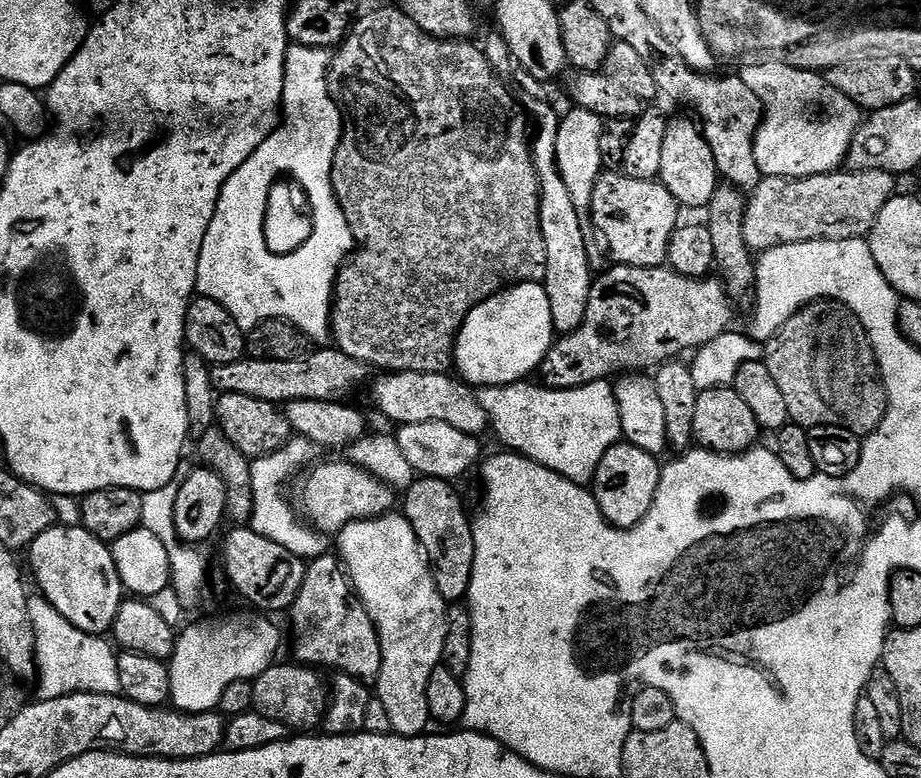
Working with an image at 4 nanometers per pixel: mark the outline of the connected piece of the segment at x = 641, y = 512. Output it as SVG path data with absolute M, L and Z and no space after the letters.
M621 442L606 450L606 458L598 462L596 479L590 485L600 507L600 515L606 517L614 528L632 528L640 524L656 497L661 471L661 461L636 445Z

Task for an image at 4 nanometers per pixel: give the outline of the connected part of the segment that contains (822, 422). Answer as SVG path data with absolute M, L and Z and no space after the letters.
M816 300L798 310L798 314L787 320L779 333L767 341L763 362L786 398L788 419L793 425L820 430L842 426L855 436L867 438L888 413L888 392L870 338L857 316L838 300Z

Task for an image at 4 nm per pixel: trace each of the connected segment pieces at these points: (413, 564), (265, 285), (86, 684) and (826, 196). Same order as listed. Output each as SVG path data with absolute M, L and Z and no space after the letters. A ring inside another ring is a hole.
M403 514L355 520L339 532L338 540L339 559L351 579L356 595L376 624L376 633L380 635L382 670L380 677L374 682L375 695L382 702L382 706L386 706L386 714L390 717L390 726L395 735L423 736L429 731L428 724L432 720L430 706L426 702L426 686L430 686L430 674L434 674L434 670L441 667L444 659L449 609L442 594L438 594L428 556L418 542L418 534L414 534L414 526L410 526Z
M300 44L289 47L284 96L280 100L284 121L280 129L273 136L271 133L260 149L222 186L210 230L206 230L204 249L198 258L196 292L201 297L220 303L245 334L259 326L261 320L288 320L301 328L312 342L327 341L332 334L332 298L336 291L336 276L354 248L352 231L332 185L332 167L336 165L336 153L342 143L340 109L332 101L328 89L332 57L333 53L326 48L303 48ZM276 188L300 192L300 200L304 200L304 208L300 208L300 212L304 212L304 220L308 220L308 228L312 232L310 238L298 246L298 250L288 252L285 256L271 252L264 237L266 202L270 192L276 192Z
M38 594L29 597L28 609L31 624L35 628L37 699L49 701L78 692L116 695L121 693L118 654L105 637L78 630L76 626L66 621L58 610L50 606L47 599Z
M871 167L866 170L837 170L807 176L806 178L788 179L786 176L766 176L760 185L747 197L748 209L744 215L744 233L746 242L753 253L759 254L787 244L810 242L811 240L859 240L867 237L872 231L874 222L878 222L878 214L882 214L882 206L897 195L897 177L886 170Z

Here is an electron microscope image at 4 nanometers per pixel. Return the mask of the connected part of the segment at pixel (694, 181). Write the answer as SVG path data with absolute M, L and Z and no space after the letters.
M672 120L668 129L663 129L664 145L658 157L658 180L666 186L666 190L670 190L670 194L674 194L674 198L685 209L704 210L714 198L714 190L718 187L718 173L713 145L696 129L697 121L692 120Z

